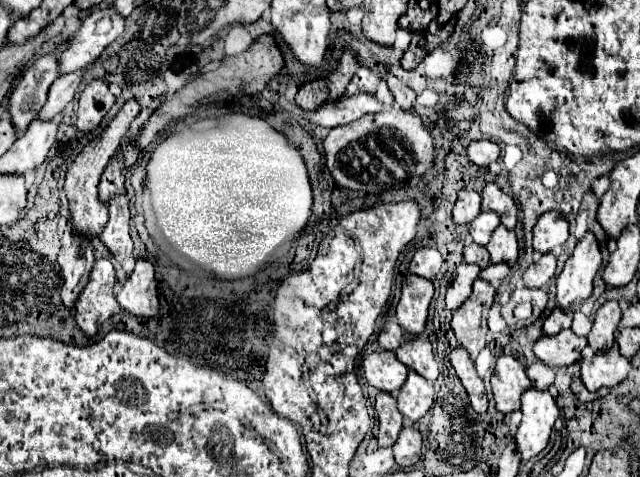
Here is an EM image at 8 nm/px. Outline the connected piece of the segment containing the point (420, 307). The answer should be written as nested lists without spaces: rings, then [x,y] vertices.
[[[406,274],[402,282],[402,296],[396,306],[398,324],[410,334],[422,334],[428,320],[428,306],[434,296],[434,284],[428,278]]]

